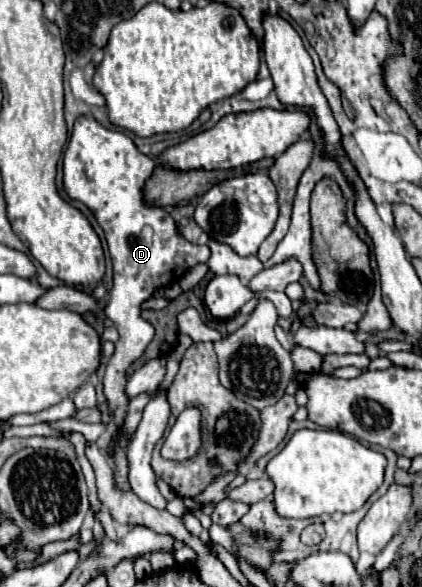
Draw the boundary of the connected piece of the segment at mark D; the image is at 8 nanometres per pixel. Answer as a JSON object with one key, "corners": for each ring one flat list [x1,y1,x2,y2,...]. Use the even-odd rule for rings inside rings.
{"corners":[[79,116,75,120,71,140,63,154,63,188,69,198,83,202,93,212,105,232,113,260,113,288,105,314,119,330,119,340,115,342,115,354,109,358,103,384,111,412,121,418,129,402,125,398,125,370,143,354,155,334,153,326,141,318,141,304,155,290,169,286,185,270,209,258,207,246,195,246,177,234,177,226,173,226,173,218,165,210,141,202,141,186,153,174,153,168,155,160,141,154,127,134,103,128,93,116]]}

